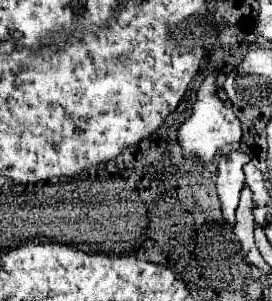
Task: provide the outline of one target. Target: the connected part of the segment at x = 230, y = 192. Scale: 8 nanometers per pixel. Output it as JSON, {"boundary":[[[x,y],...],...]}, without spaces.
{"boundary":[[[224,153],[218,163],[216,189],[220,197],[220,209],[228,225],[234,225],[234,211],[238,207],[238,197],[244,187],[244,171],[242,167],[250,161],[246,153]]]}

